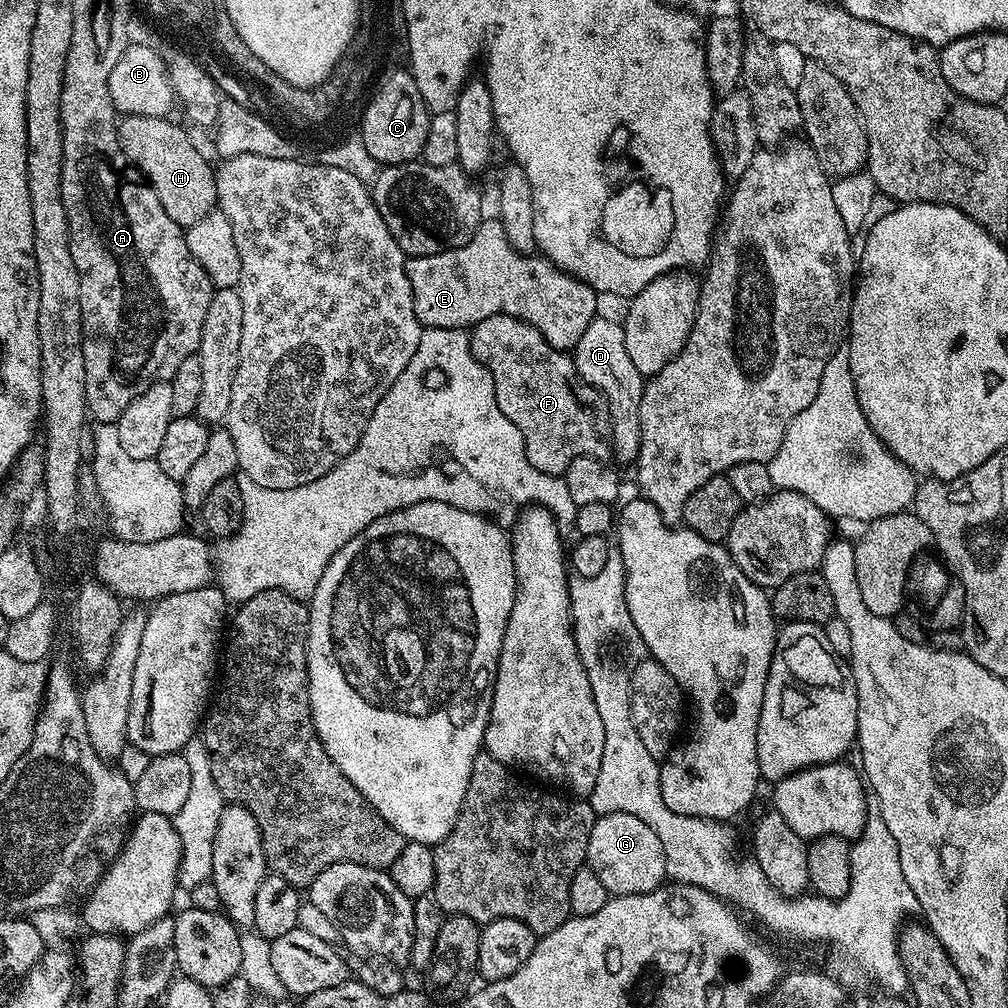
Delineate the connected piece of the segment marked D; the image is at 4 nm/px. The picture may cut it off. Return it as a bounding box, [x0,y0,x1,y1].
[574,314,646,465]

